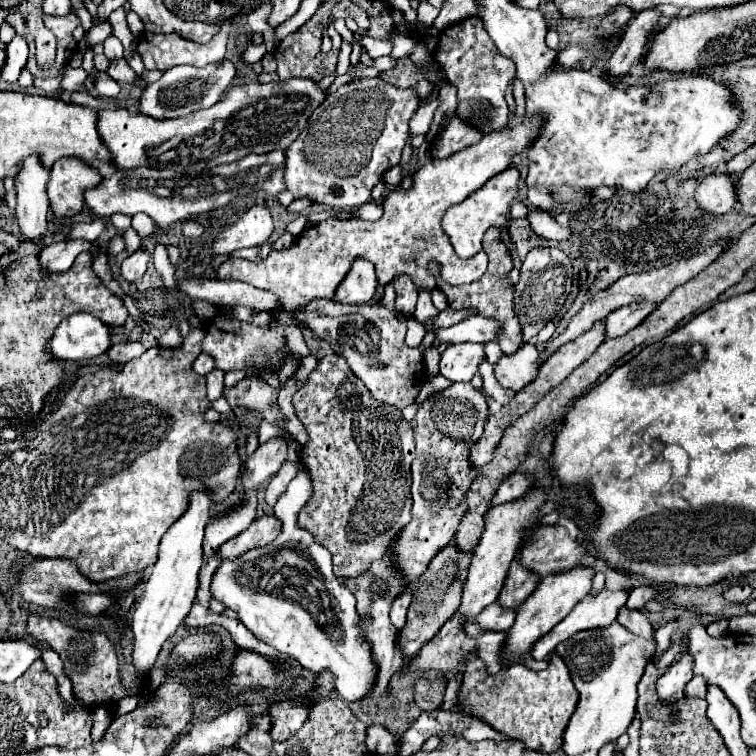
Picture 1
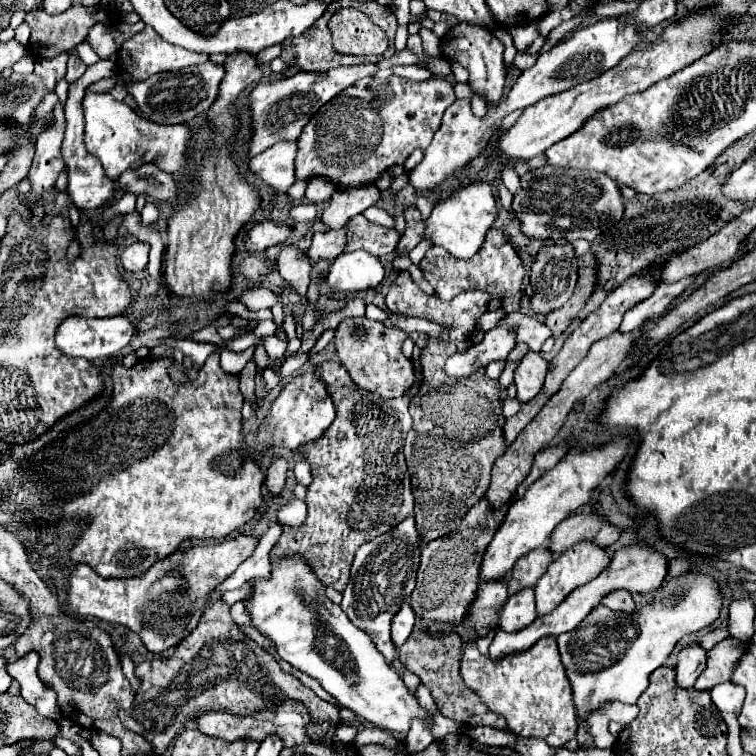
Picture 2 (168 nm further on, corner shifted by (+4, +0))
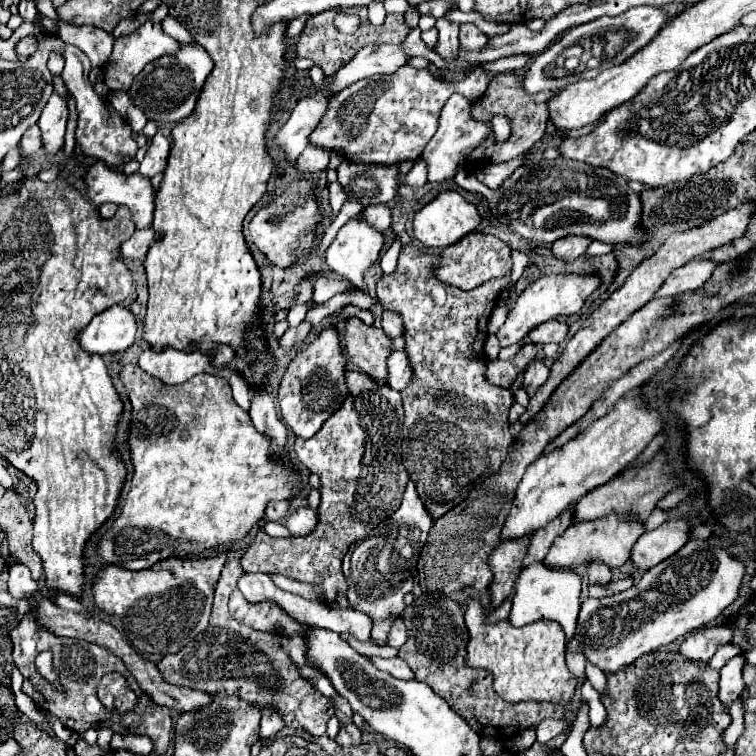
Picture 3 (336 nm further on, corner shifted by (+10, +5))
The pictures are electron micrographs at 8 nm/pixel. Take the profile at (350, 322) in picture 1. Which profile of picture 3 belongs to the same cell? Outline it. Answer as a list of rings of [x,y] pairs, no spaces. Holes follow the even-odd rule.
[[[351,318],[345,332],[347,358],[373,380],[387,380],[387,358],[391,354],[391,338],[381,328],[367,326],[359,318]]]

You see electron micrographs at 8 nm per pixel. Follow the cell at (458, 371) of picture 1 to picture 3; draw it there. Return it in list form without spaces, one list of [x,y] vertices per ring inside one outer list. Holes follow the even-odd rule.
[[[545,274],[539,280],[535,280],[515,302],[511,308],[505,324],[499,328],[497,338],[501,346],[511,346],[515,342],[521,342],[533,326],[539,326],[541,322],[553,320],[553,318],[567,318],[577,314],[585,300],[601,286],[601,280],[597,274]]]

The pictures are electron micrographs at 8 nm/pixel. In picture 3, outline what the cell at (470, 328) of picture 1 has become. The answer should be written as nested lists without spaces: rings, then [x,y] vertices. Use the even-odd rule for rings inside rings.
[[[549,320],[537,328],[533,328],[529,332],[529,340],[537,346],[541,344],[549,344],[549,342],[555,342],[555,344],[561,344],[563,340],[567,340],[567,334],[569,334],[569,326],[565,322],[559,322],[559,320]]]

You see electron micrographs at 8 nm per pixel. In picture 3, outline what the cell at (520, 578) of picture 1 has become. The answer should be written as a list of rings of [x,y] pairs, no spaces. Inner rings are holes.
[[[565,510],[565,514],[561,514],[561,518],[557,518],[557,522],[549,522],[549,526],[545,526],[545,530],[537,530],[537,534],[533,534],[533,538],[531,538],[523,566],[527,566],[529,562],[535,562],[535,560],[543,562],[553,540],[559,534],[563,534],[571,522],[573,522],[573,510]]]

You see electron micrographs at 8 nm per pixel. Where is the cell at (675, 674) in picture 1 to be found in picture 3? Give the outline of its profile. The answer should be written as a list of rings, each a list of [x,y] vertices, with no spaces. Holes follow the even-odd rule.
[[[709,626],[709,628],[701,628],[693,634],[689,634],[681,646],[679,652],[695,662],[709,662],[711,656],[715,654],[715,650],[723,644],[729,644],[733,638],[733,632],[727,626]]]

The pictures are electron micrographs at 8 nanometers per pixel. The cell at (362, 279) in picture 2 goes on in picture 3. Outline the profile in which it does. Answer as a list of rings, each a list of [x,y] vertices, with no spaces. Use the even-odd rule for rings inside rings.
[[[363,216],[351,218],[335,236],[327,248],[327,264],[333,272],[353,282],[363,282],[363,274],[379,258],[379,250],[385,242],[381,230],[369,226]]]

